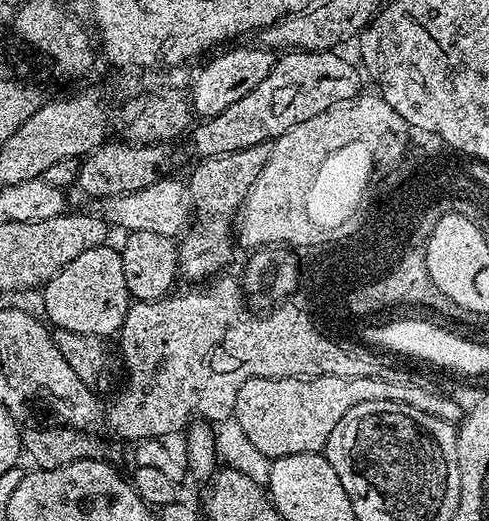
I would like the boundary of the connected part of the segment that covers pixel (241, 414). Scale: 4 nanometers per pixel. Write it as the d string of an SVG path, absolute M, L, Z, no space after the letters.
M329 375L328 377L308 377L306 379L249 379L241 387L237 395L237 403L233 420L241 423L241 431L249 435L249 443L257 447L265 456L272 459L284 457L290 453L317 453L326 450L329 435L333 435L333 427L349 415L357 403L369 403L370 401L392 401L401 403L409 407L417 407L417 411L425 411L429 415L439 417L442 421L452 423L462 422L465 416L464 406L459 406L451 397L442 397L439 393L434 393L431 389L426 389L423 385L414 385L414 380L397 381L395 383L381 383L379 378L369 379L368 377L338 377Z

